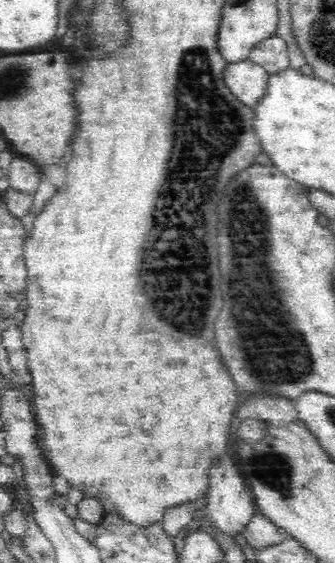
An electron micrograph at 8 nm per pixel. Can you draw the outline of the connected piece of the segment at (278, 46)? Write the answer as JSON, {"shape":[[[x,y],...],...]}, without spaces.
{"shape":[[[276,36],[259,42],[249,54],[249,61],[263,67],[271,75],[289,68],[287,42]]]}

